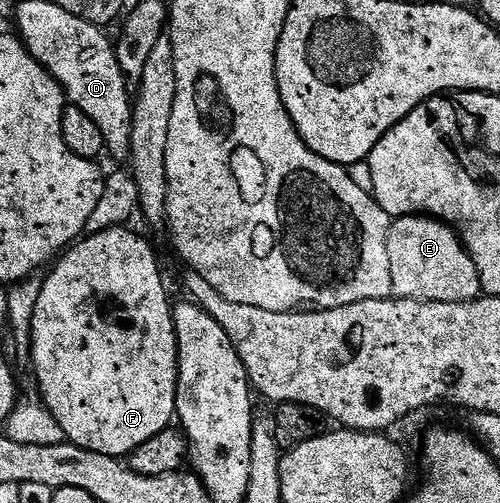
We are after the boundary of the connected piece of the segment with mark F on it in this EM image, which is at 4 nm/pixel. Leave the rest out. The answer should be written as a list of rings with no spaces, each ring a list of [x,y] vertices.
[[[127,226],[108,227],[104,231],[93,231],[87,237],[71,244],[55,260],[52,272],[40,285],[38,309],[34,309],[34,325],[32,326],[32,362],[36,367],[36,379],[40,382],[38,394],[44,405],[50,409],[54,421],[62,425],[67,442],[78,445],[82,449],[90,449],[94,453],[127,457],[132,451],[154,433],[162,433],[173,422],[176,413],[176,378],[180,372],[180,362],[176,359],[176,330],[172,320],[173,304],[168,303],[168,291],[164,288],[164,279],[160,276],[160,263],[156,260],[156,251],[140,235],[127,231]]]

